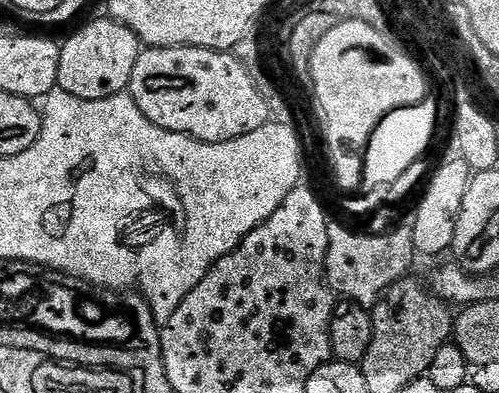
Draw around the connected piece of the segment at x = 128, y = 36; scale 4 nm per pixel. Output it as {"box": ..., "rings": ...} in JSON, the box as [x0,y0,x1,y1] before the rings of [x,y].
{"box":[57,16,144,100],"rings":[[[103,16],[80,27],[67,42],[61,43],[61,48],[57,89],[80,100],[108,100],[108,96],[129,91],[132,68],[136,68],[136,60],[142,55],[144,46],[132,28]]]}

